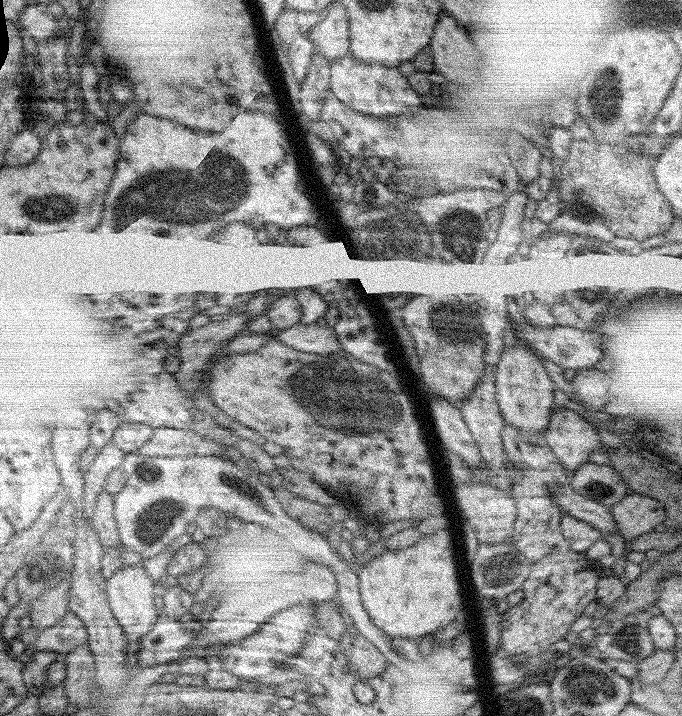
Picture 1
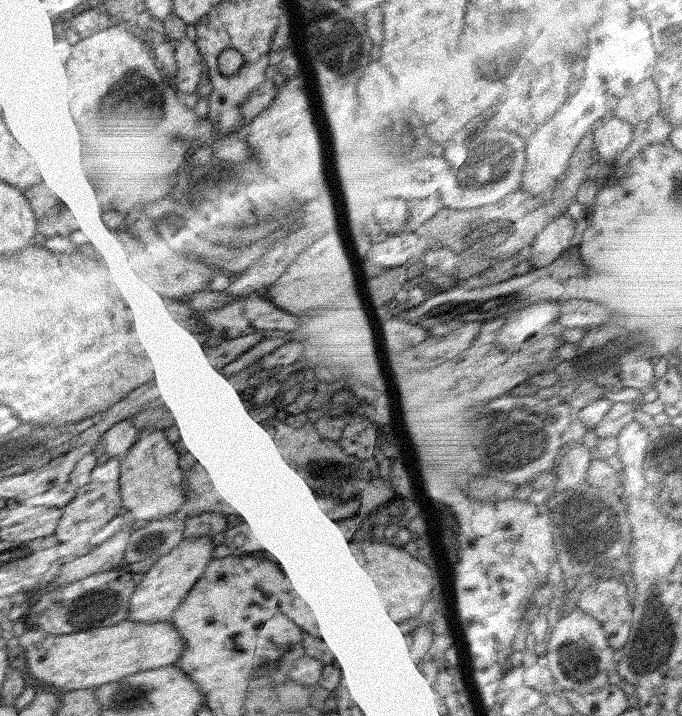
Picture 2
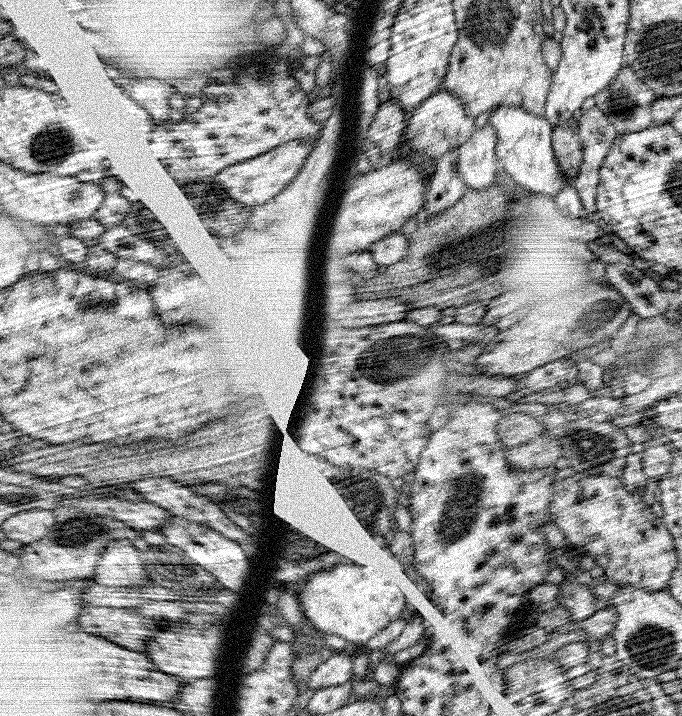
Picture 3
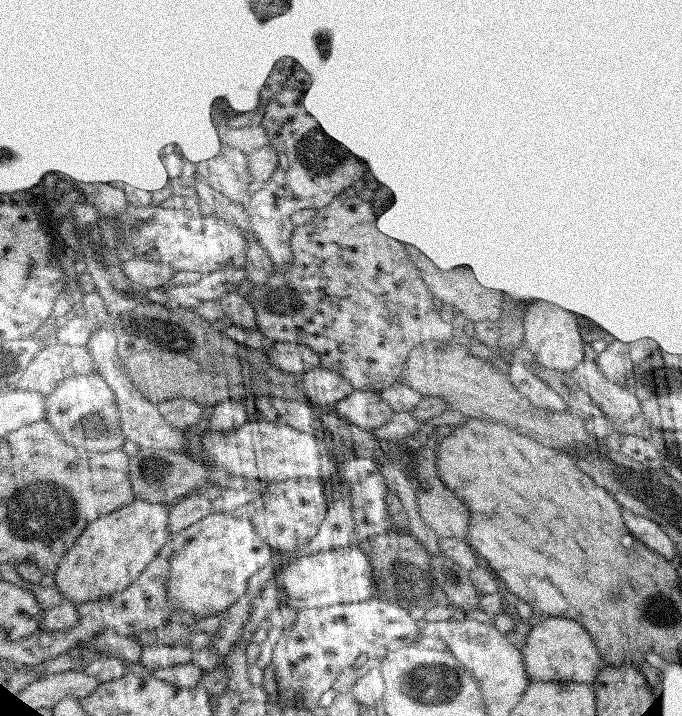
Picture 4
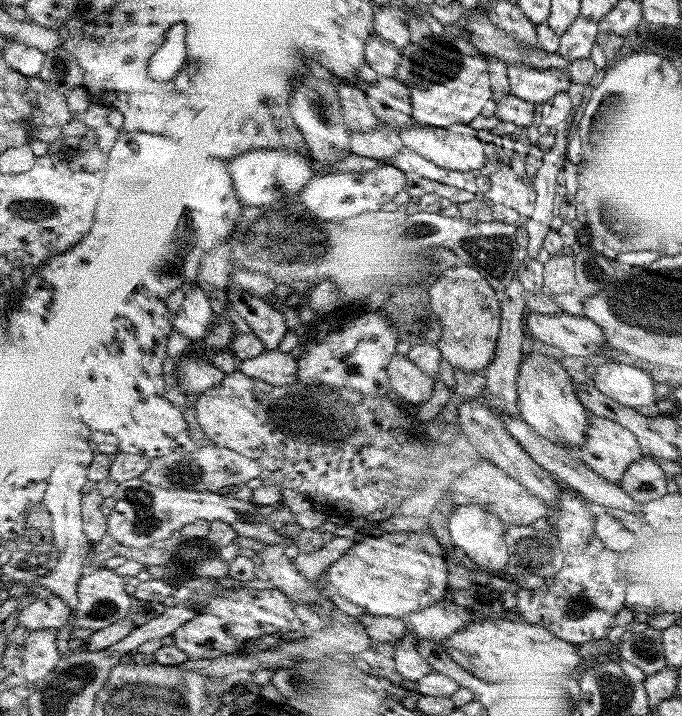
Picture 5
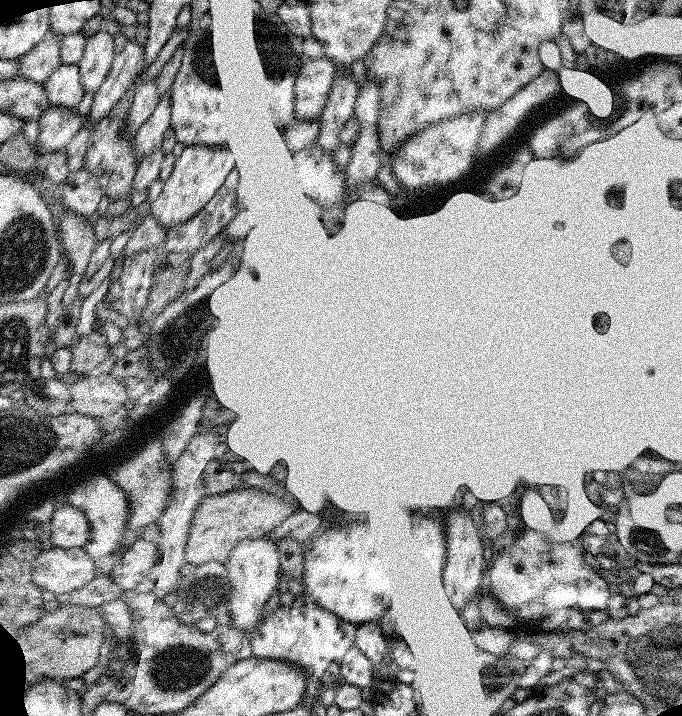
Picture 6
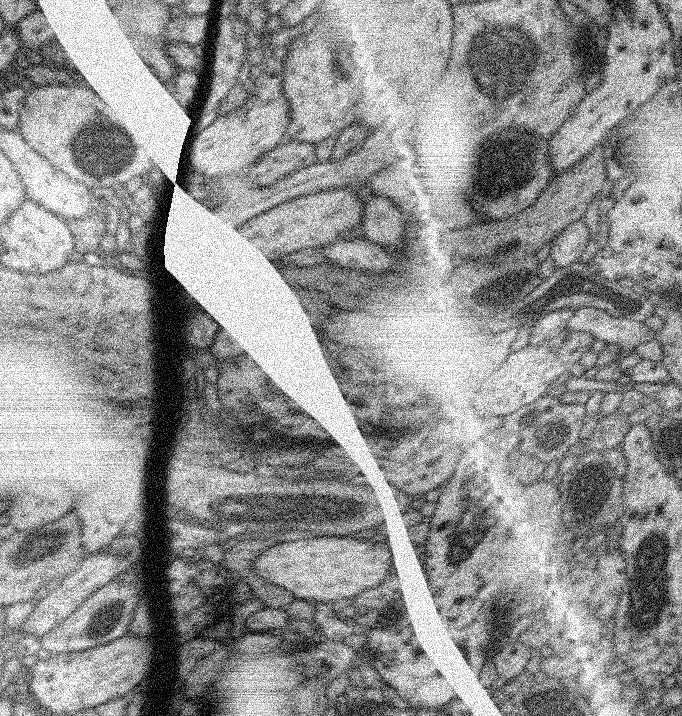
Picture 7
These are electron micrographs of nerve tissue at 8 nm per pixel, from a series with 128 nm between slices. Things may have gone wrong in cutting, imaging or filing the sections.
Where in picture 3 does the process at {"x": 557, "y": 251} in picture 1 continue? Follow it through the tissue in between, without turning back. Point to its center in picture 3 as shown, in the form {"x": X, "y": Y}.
{"x": 180, "y": 296}

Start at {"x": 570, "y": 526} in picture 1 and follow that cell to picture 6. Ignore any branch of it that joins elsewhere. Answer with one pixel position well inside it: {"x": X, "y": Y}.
{"x": 136, "y": 565}

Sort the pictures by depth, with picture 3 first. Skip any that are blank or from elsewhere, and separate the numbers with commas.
3, 4, 7, 2, 6, 5, 1

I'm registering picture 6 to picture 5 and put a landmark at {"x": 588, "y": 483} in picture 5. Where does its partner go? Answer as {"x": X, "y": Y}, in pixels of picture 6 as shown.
{"x": 130, "y": 510}

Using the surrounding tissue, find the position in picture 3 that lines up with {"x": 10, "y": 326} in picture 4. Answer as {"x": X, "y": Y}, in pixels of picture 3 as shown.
{"x": 613, "y": 174}

